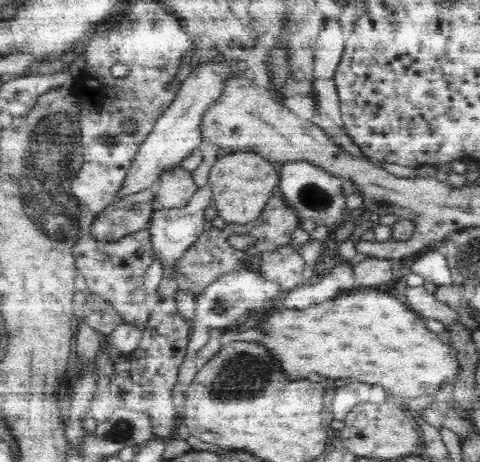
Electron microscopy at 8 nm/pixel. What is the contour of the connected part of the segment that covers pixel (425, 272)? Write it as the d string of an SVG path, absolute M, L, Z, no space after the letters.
M443 250L428 251L417 257L410 273L415 273L425 282L432 282L438 286L453 284L453 277Z

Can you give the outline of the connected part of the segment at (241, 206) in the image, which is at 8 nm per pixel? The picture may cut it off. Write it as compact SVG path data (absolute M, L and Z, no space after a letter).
M225 151L220 152L213 163L207 184L212 191L213 206L226 224L247 224L263 215L279 180L278 166L259 154L252 151Z

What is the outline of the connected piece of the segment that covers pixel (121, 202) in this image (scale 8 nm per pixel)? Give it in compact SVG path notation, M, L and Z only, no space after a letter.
M151 187L118 198L104 212L96 214L90 235L108 243L147 229L155 211L153 200Z

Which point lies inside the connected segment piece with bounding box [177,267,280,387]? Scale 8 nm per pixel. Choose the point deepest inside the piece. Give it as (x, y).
(231, 297)

